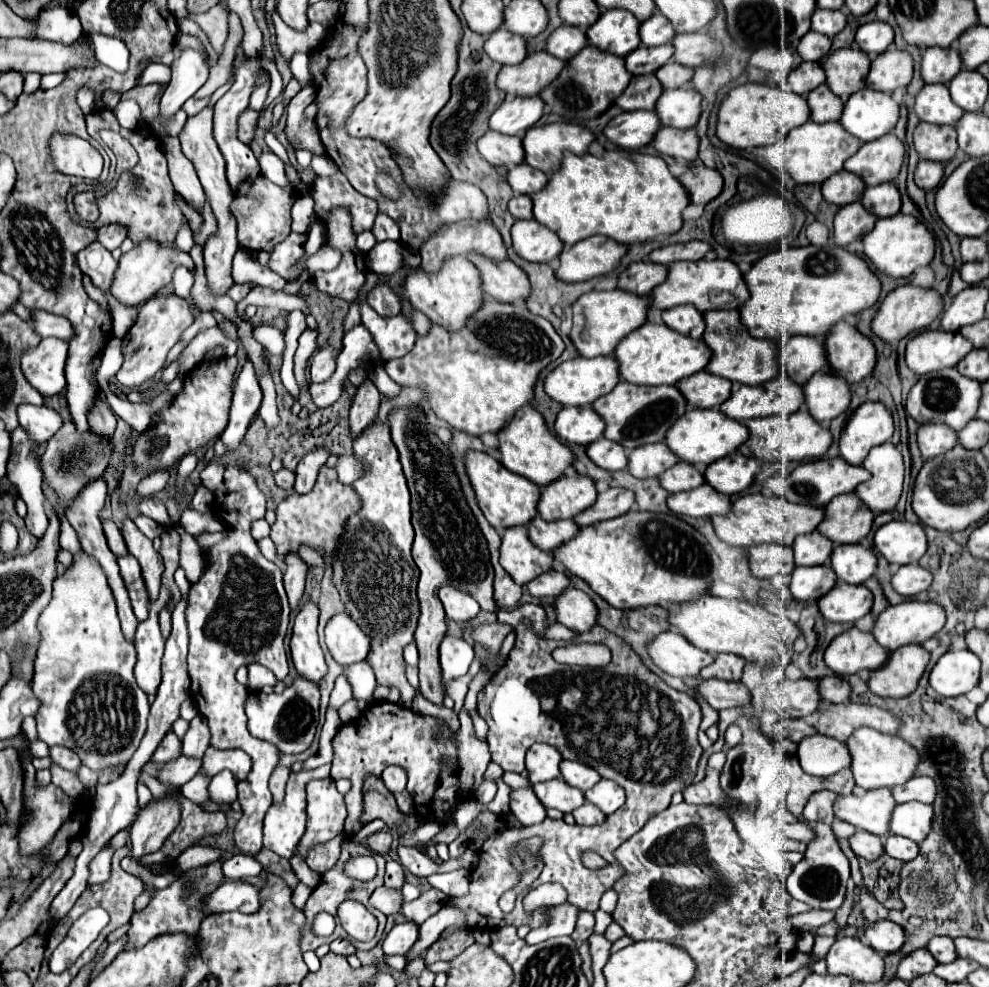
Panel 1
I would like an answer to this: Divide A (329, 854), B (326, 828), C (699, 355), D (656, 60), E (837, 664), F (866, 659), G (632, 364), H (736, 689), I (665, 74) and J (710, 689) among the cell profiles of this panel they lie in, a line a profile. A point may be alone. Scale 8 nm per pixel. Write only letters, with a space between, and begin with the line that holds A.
A
B
C G
D
E F
H J
I

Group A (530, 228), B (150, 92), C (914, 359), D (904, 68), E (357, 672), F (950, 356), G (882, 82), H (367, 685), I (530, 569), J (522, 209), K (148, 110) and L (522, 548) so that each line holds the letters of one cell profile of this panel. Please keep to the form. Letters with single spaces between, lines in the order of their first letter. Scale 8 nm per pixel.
A
B K
C F
D G
E H
I L
J

